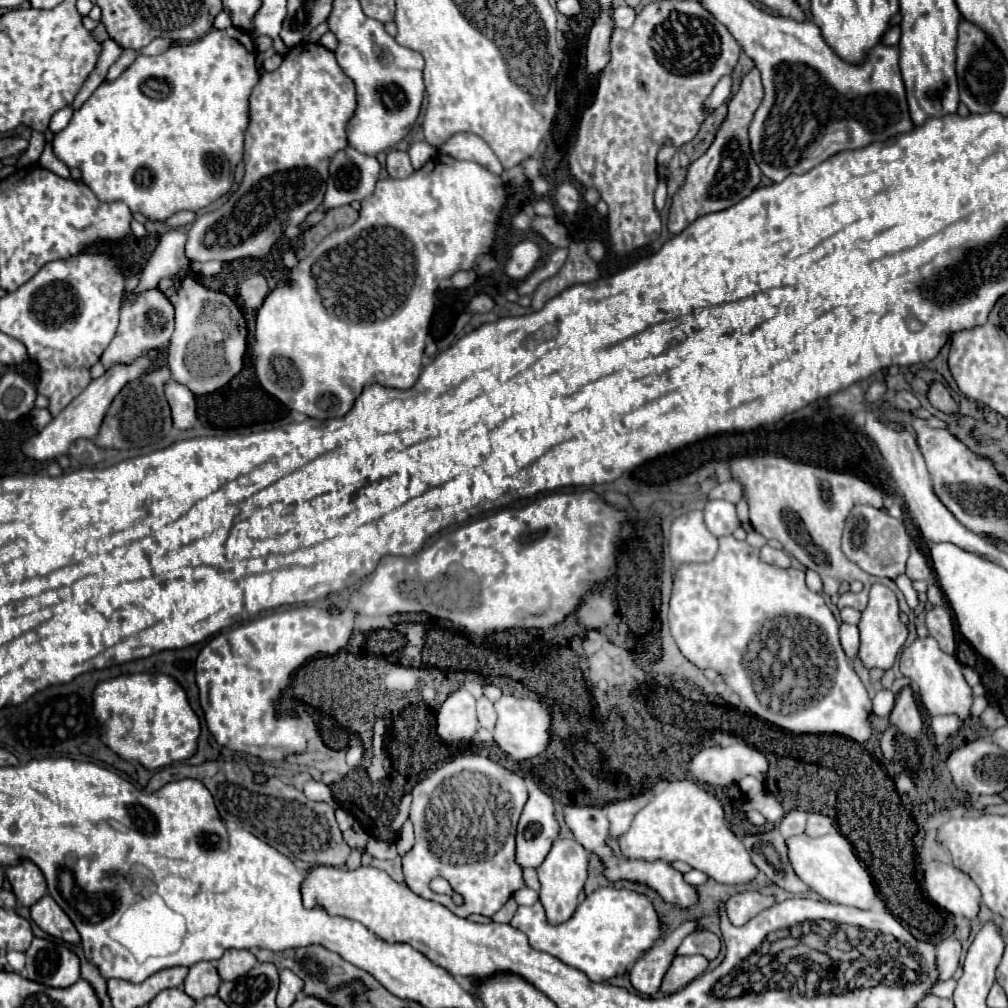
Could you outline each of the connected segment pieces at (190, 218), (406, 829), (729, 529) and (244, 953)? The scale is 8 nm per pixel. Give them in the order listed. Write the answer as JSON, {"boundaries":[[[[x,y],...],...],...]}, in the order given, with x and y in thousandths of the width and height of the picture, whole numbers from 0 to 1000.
{"boundaries":[[[[181,208],[181,210],[173,212],[171,216],[167,216],[167,218],[165,218],[165,222],[167,222],[169,226],[179,226],[179,224],[185,224],[185,222],[192,220],[192,216],[194,216],[194,212],[192,212],[192,210],[188,210],[188,208]]],[[[403,813],[401,819],[399,819],[399,825],[397,825],[397,833],[393,835],[393,841],[395,841],[395,849],[401,849],[407,841],[411,839],[411,825],[409,825],[409,815]]],[[[702,496],[698,502],[698,518],[710,534],[722,532],[734,522],[728,500],[720,496]]],[[[224,942],[214,954],[214,960],[220,972],[234,972],[236,968],[242,968],[254,954],[256,952],[248,942]]]]}

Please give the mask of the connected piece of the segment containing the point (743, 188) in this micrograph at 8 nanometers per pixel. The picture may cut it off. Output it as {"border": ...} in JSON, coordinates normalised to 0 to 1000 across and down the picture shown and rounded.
{"border":[[[748,67],[744,73],[738,75],[734,91],[724,99],[722,103],[722,117],[714,125],[710,139],[702,147],[698,155],[694,155],[690,161],[685,163],[683,173],[675,188],[667,194],[665,214],[663,214],[663,230],[675,232],[679,224],[687,222],[690,216],[720,208],[728,204],[730,200],[738,198],[752,183],[754,183],[754,167],[750,165],[744,145],[742,145],[742,125],[748,117],[748,111],[752,109],[758,95],[758,87],[754,81],[754,71]]]}

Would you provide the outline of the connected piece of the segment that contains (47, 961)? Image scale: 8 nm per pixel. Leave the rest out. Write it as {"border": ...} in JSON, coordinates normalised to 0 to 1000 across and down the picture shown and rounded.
{"border":[[[34,931],[26,942],[26,968],[46,978],[65,980],[79,972],[79,952],[62,935]]]}

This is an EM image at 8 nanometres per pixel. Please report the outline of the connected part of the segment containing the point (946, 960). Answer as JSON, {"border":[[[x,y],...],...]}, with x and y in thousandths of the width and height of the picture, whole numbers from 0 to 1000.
{"border":[[[938,931],[929,938],[929,948],[931,948],[931,958],[933,958],[933,972],[940,972],[944,970],[944,966],[948,964],[950,956],[952,956],[952,944],[954,944],[954,937],[948,931]]]}

